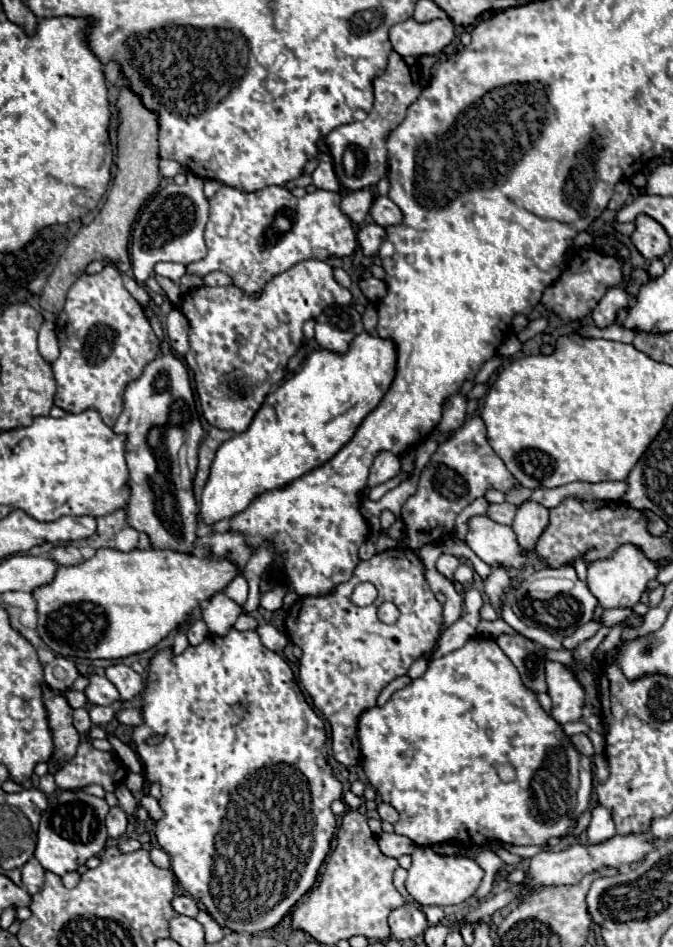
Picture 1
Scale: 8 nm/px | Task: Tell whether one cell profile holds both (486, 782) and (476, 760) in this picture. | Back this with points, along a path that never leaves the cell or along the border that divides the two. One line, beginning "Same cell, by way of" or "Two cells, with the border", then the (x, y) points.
Same cell, by way of (491, 774)

